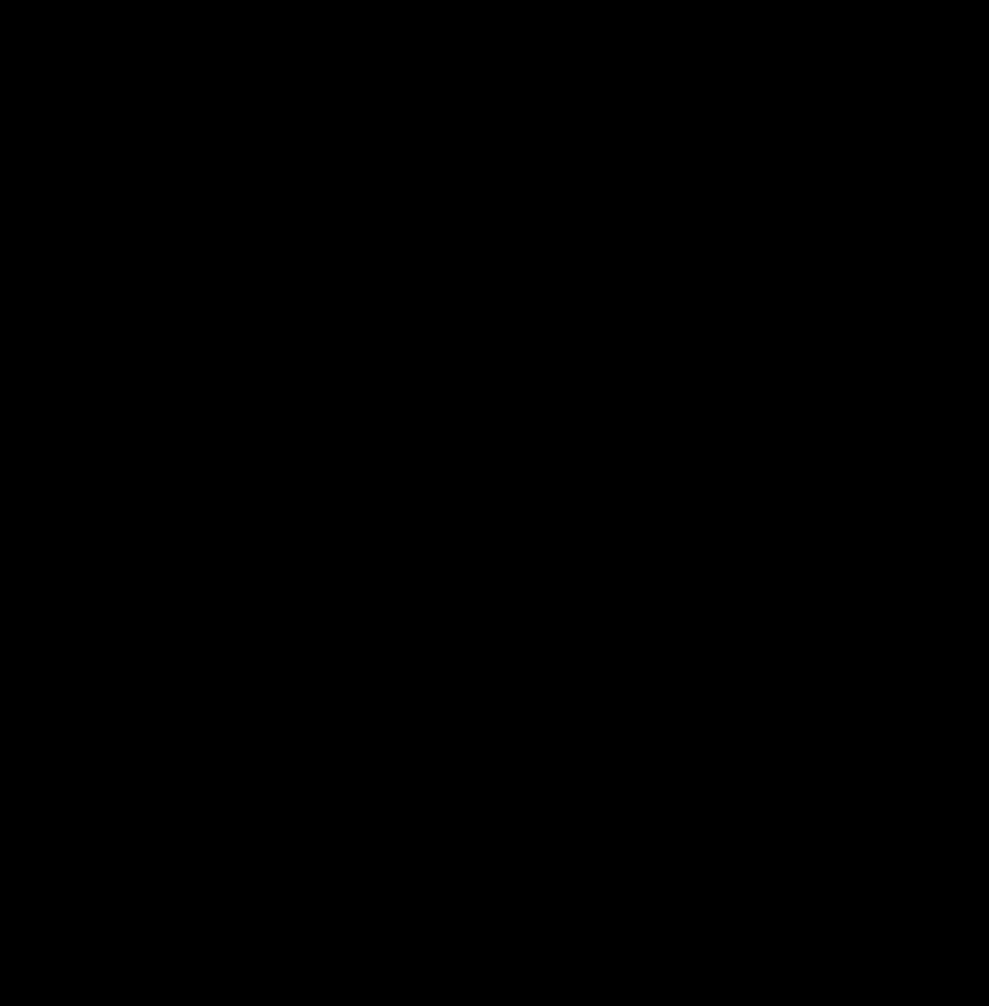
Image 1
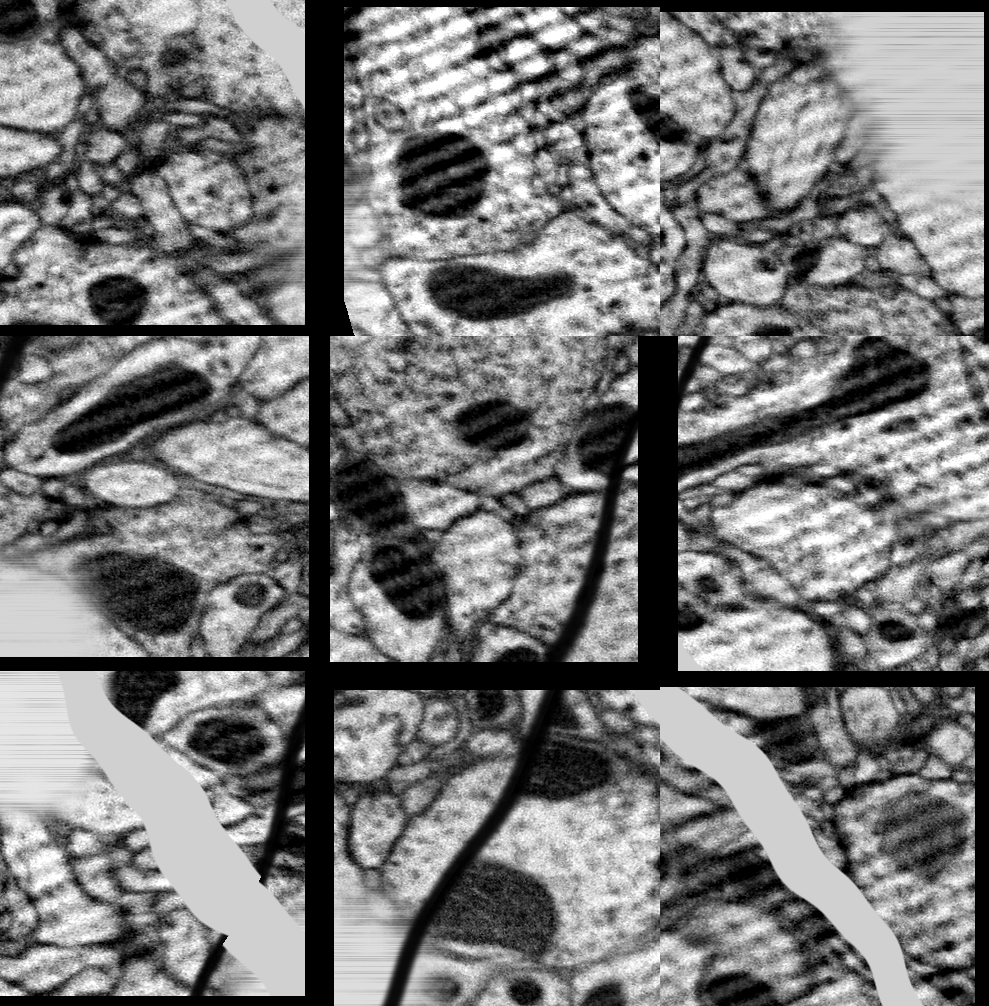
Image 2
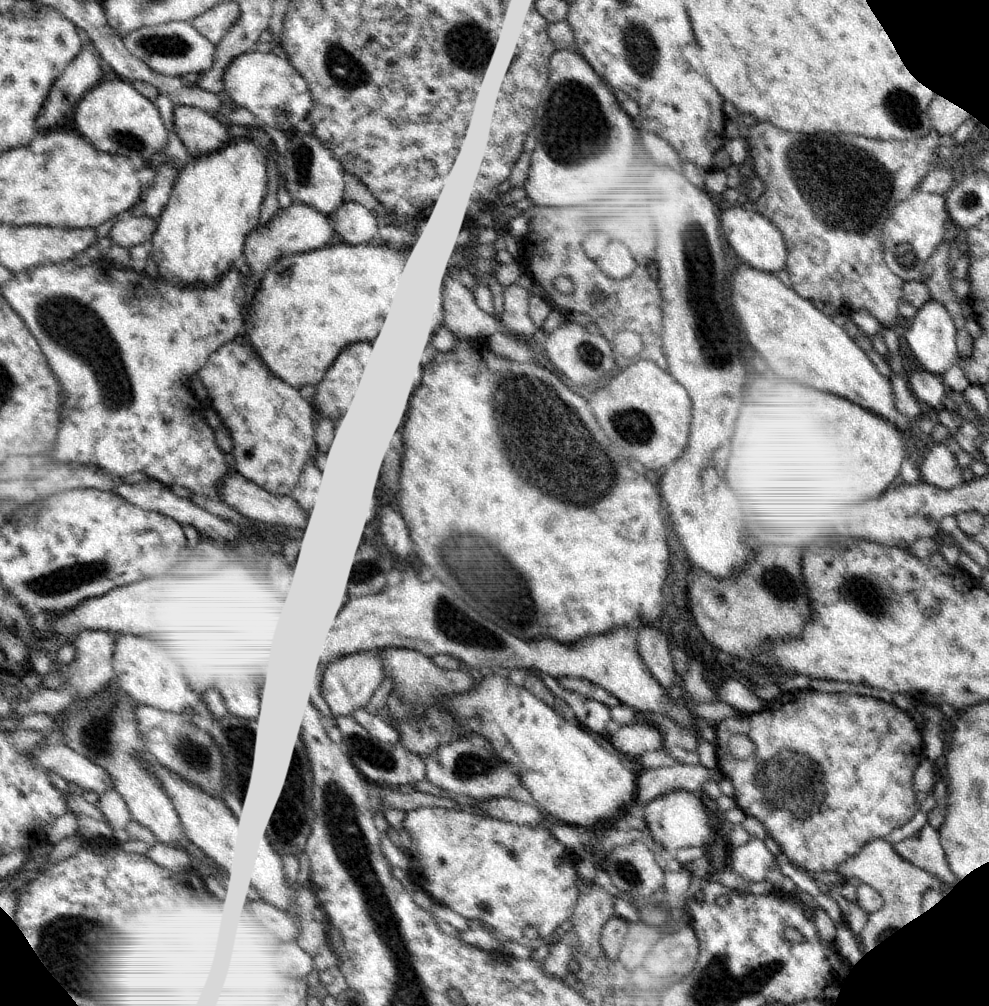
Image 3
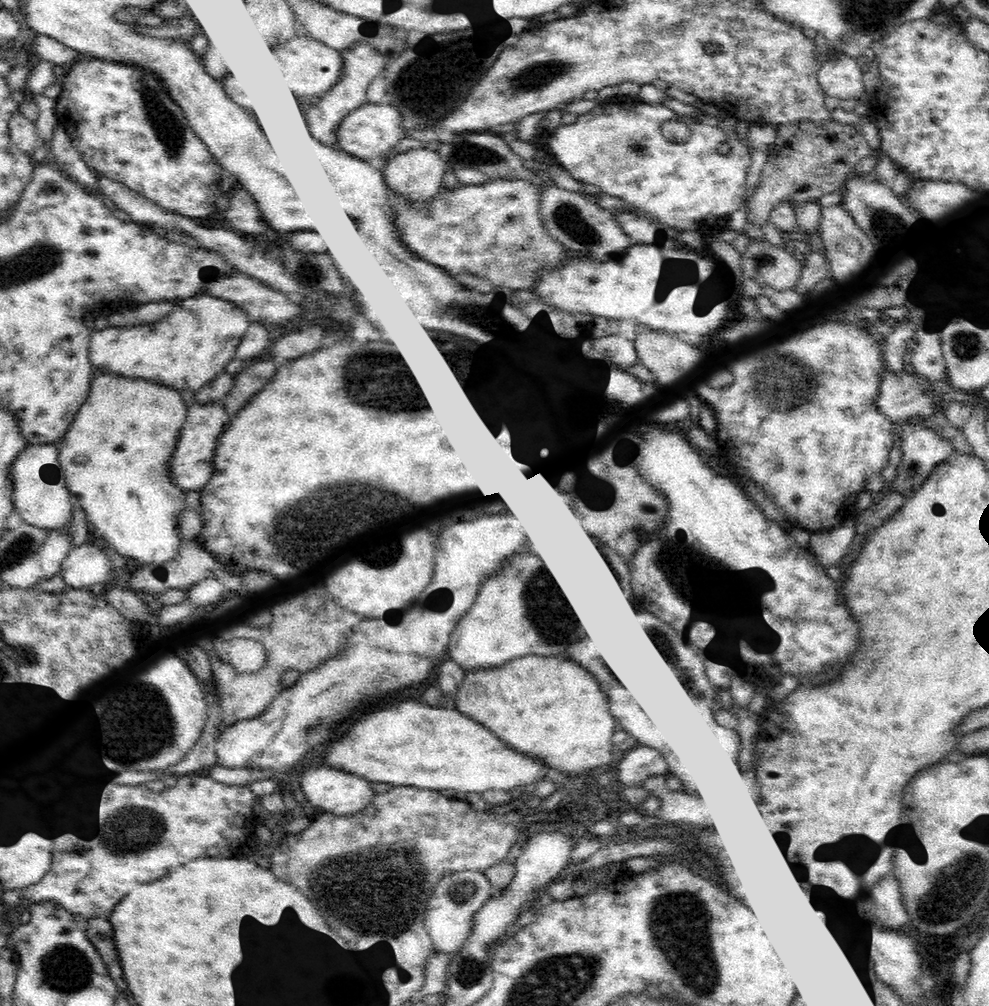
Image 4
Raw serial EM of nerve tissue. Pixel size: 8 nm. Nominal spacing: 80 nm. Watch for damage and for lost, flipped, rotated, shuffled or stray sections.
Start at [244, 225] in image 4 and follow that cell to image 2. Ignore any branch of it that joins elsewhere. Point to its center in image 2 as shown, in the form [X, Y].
[25, 920]

